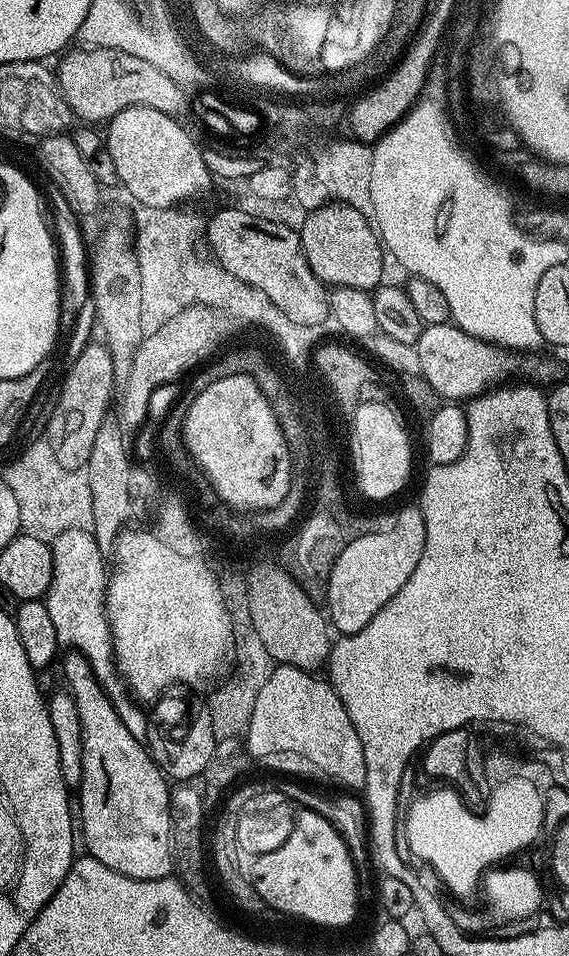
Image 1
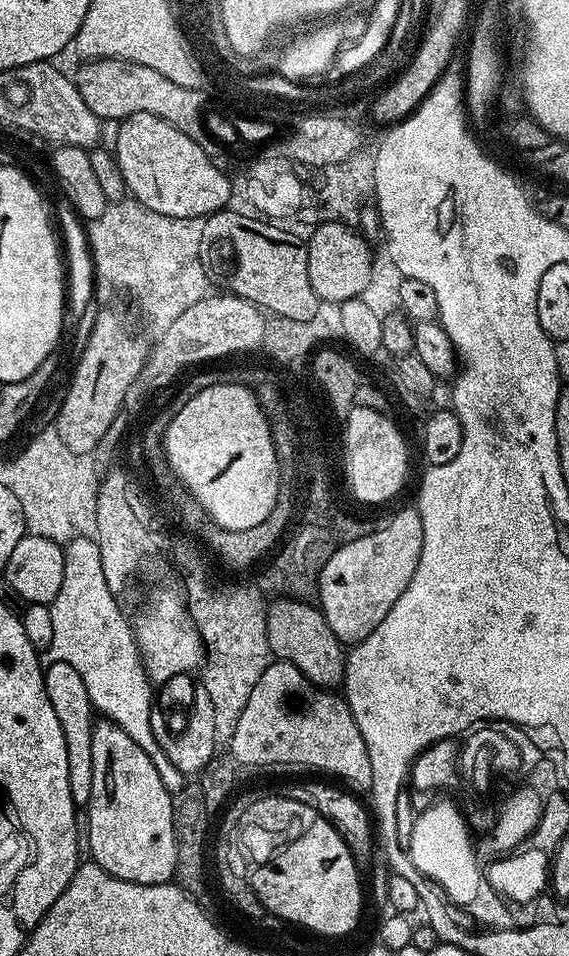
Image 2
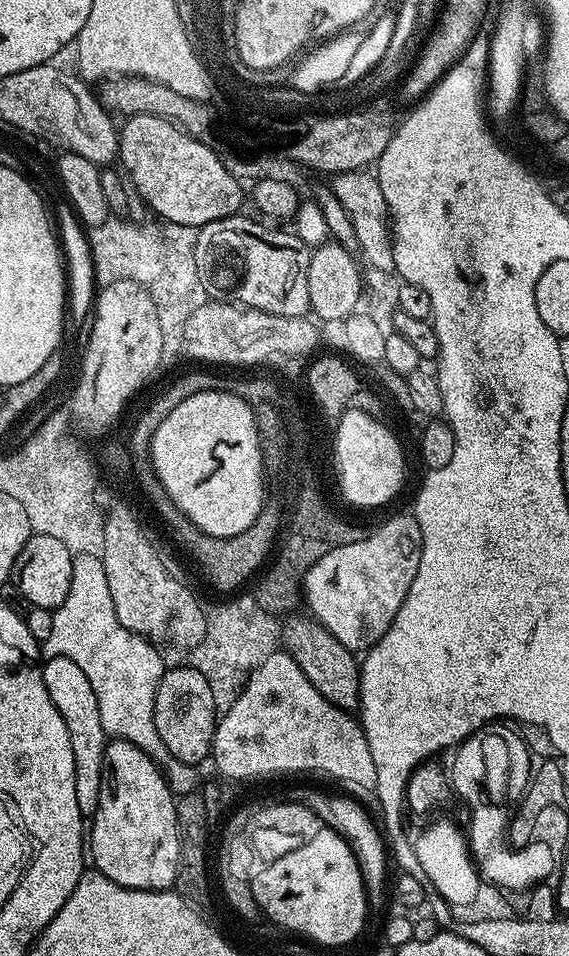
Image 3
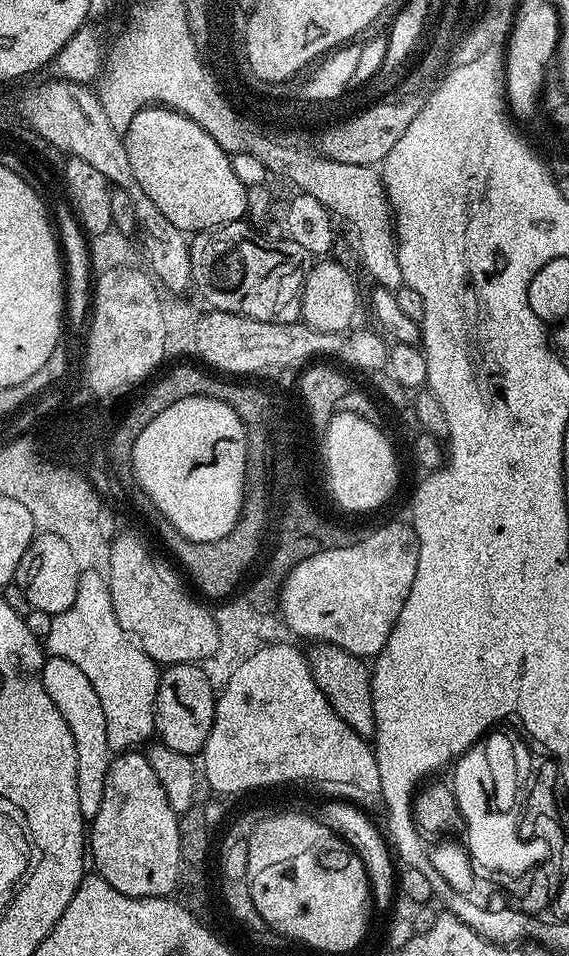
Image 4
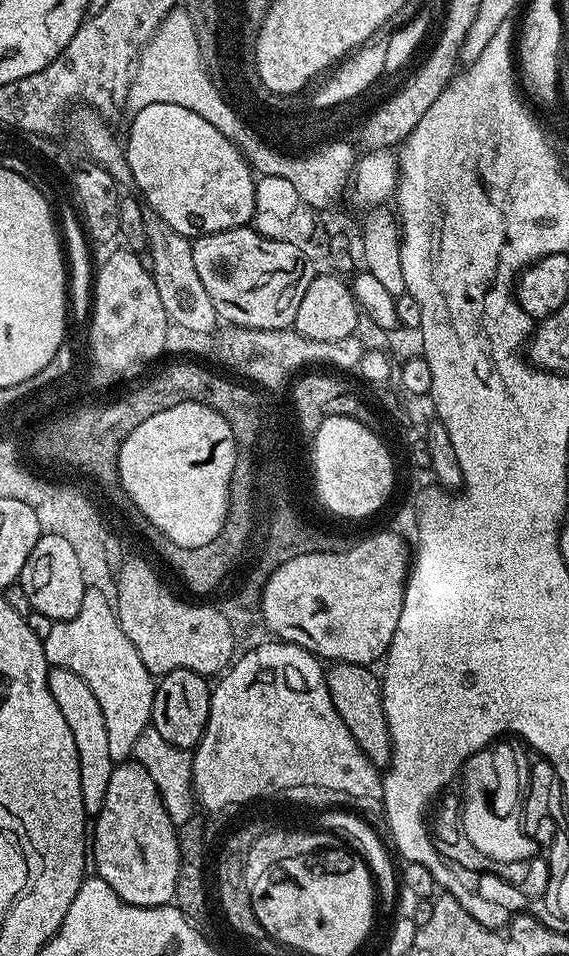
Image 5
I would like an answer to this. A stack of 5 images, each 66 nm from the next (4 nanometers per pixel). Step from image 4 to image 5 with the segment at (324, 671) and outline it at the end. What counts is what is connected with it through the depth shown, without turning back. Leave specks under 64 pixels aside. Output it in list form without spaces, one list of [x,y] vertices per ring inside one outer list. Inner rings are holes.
[[[333,663],[325,671],[324,681],[330,690],[330,702],[334,702],[334,710],[346,722],[346,730],[350,730],[354,742],[358,742],[358,750],[370,758],[375,768],[387,769],[392,761],[392,743],[390,730],[386,722],[386,714],[382,706],[381,677],[372,673],[373,669],[366,664]]]

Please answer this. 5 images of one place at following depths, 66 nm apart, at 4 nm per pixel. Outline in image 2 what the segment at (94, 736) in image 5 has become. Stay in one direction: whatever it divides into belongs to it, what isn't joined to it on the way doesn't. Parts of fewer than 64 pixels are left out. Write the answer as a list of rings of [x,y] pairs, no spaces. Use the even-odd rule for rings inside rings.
[[[56,662],[45,667],[44,685],[47,698],[54,709],[54,714],[61,723],[62,734],[66,741],[66,756],[69,763],[67,771],[70,778],[71,798],[77,807],[85,807],[90,798],[93,785],[93,762],[91,761],[91,739],[93,737],[94,709],[89,702],[89,692],[78,670],[68,662]]]

